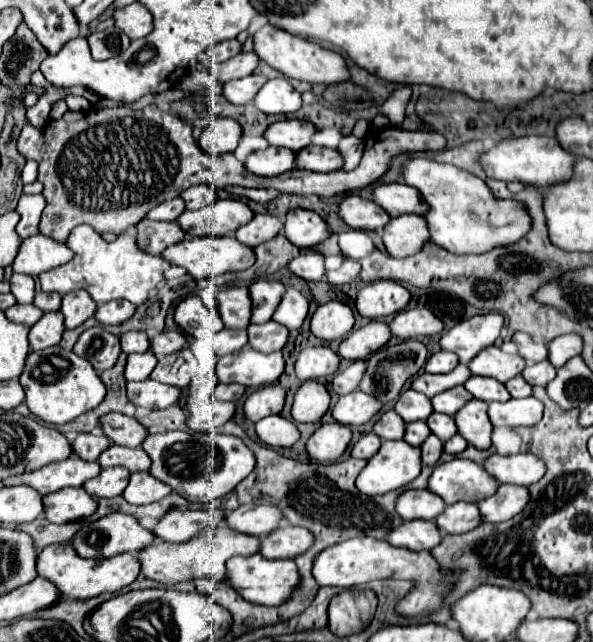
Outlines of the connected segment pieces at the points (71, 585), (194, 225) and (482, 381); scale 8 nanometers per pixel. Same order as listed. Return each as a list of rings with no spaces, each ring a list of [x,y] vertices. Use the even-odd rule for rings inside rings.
[[[51,544],[37,554],[37,574],[49,582],[55,582],[61,598],[87,600],[99,596],[101,592],[117,592],[123,586],[129,586],[139,576],[139,562],[133,554],[117,554],[103,560],[85,560],[79,558],[67,544]]]
[[[215,200],[201,210],[185,210],[175,222],[183,228],[187,238],[195,236],[233,236],[243,222],[249,222],[253,212],[239,200]]]
[[[471,376],[463,386],[473,394],[473,398],[479,398],[483,402],[493,402],[493,400],[507,402],[511,398],[509,392],[507,392],[507,388],[501,382],[493,380],[493,378]]]

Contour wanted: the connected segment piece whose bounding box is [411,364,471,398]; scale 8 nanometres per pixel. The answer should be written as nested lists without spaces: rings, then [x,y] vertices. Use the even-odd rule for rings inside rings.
[[[459,364],[453,372],[449,374],[427,374],[427,372],[421,372],[419,376],[415,376],[415,380],[411,382],[411,388],[425,394],[427,398],[433,398],[435,394],[447,390],[447,388],[453,388],[457,384],[463,384],[467,378],[471,376],[471,372],[467,370],[465,364]]]

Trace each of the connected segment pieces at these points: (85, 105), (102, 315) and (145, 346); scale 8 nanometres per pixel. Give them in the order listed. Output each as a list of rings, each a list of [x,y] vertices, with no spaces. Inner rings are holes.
[[[69,94],[69,96],[65,98],[65,102],[67,102],[69,110],[89,110],[89,108],[91,108],[89,100],[85,100],[83,96],[75,96],[75,94]]]
[[[111,300],[105,302],[101,306],[97,306],[95,310],[95,318],[101,324],[121,324],[127,318],[131,318],[135,312],[135,306],[127,300]]]
[[[131,330],[131,332],[125,332],[119,336],[121,340],[121,350],[125,354],[131,354],[131,352],[145,352],[149,350],[149,338],[145,332],[137,332],[137,330]]]

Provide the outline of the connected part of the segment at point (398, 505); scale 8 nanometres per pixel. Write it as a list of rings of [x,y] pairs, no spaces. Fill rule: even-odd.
[[[405,490],[395,502],[395,510],[403,520],[433,520],[439,516],[439,512],[443,512],[443,506],[445,502],[429,490]]]

